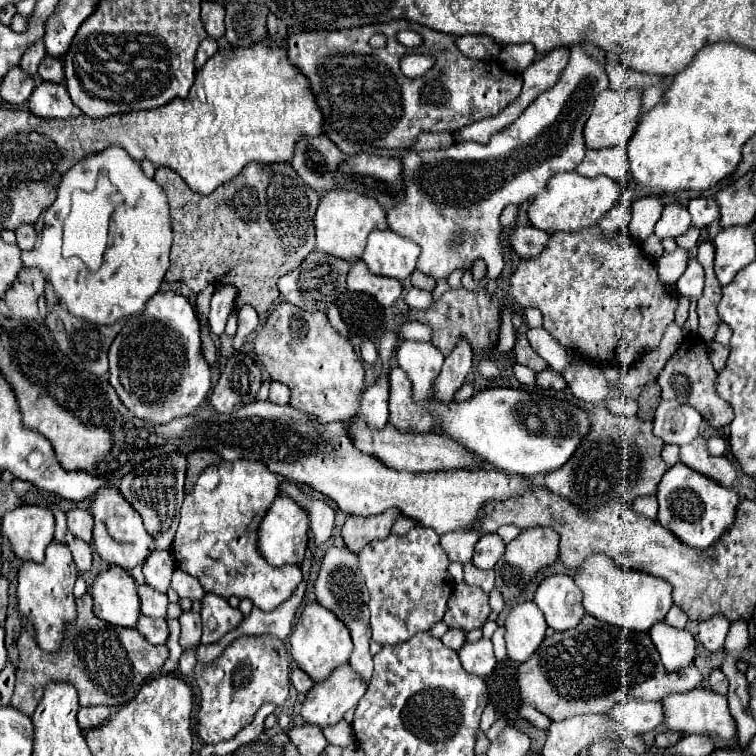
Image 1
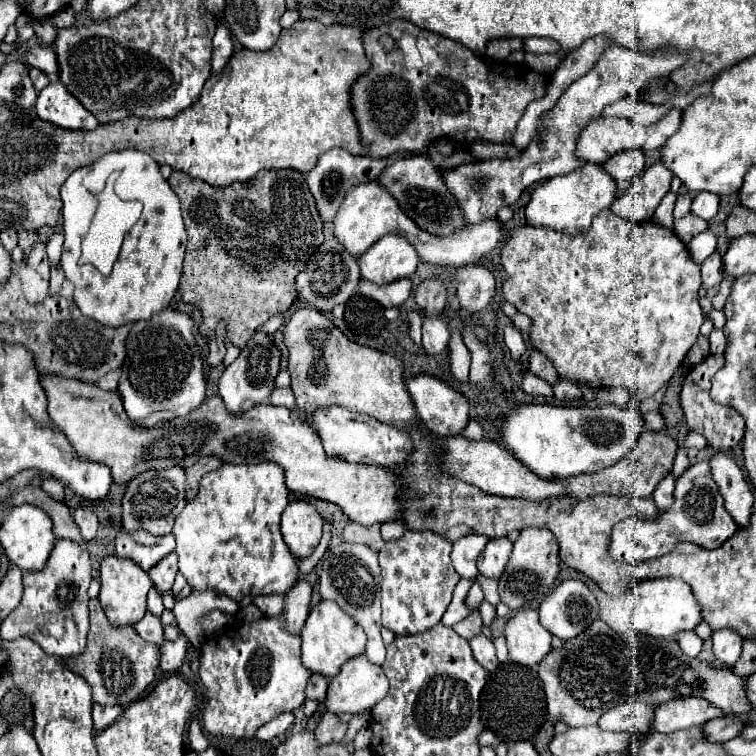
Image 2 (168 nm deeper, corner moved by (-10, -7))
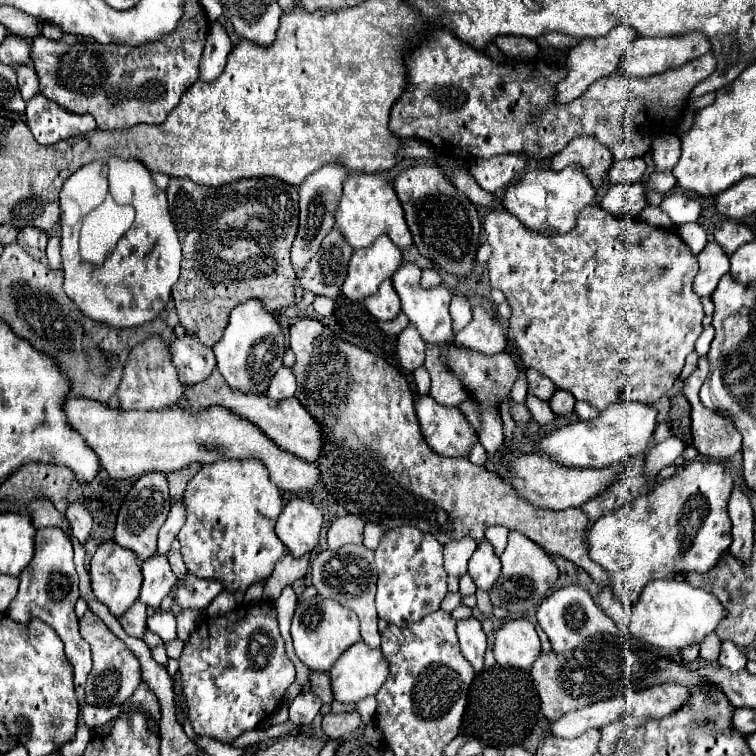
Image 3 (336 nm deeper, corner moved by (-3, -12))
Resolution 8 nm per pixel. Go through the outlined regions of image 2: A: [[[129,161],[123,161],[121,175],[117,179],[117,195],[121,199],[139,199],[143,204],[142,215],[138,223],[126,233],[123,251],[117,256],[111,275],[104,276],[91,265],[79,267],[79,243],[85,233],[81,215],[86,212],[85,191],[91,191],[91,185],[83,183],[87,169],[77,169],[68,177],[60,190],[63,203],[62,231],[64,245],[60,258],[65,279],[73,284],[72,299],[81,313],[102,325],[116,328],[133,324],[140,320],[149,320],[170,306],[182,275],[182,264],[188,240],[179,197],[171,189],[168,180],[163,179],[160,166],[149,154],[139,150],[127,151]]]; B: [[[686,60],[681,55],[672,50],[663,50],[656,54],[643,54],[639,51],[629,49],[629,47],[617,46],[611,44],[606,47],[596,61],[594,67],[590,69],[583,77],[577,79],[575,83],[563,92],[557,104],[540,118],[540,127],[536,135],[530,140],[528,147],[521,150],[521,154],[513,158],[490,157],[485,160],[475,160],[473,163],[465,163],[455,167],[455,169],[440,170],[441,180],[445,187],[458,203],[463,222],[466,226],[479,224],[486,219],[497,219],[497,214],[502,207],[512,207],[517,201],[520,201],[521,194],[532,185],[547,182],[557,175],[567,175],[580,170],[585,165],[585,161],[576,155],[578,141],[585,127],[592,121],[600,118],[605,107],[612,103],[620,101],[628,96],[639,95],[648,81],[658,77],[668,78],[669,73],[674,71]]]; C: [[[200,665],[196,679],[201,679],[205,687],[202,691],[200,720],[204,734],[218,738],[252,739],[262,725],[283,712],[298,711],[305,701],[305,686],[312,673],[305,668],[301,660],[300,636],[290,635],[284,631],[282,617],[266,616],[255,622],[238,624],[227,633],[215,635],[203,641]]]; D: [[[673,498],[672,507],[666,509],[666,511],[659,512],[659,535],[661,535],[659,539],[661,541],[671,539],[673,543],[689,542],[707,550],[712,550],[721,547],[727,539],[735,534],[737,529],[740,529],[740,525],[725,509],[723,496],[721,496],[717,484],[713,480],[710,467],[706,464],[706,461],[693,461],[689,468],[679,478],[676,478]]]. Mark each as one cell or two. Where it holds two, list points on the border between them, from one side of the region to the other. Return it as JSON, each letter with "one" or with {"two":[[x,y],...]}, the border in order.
{"A":"one","B":"one","C":"one","D":"one"}

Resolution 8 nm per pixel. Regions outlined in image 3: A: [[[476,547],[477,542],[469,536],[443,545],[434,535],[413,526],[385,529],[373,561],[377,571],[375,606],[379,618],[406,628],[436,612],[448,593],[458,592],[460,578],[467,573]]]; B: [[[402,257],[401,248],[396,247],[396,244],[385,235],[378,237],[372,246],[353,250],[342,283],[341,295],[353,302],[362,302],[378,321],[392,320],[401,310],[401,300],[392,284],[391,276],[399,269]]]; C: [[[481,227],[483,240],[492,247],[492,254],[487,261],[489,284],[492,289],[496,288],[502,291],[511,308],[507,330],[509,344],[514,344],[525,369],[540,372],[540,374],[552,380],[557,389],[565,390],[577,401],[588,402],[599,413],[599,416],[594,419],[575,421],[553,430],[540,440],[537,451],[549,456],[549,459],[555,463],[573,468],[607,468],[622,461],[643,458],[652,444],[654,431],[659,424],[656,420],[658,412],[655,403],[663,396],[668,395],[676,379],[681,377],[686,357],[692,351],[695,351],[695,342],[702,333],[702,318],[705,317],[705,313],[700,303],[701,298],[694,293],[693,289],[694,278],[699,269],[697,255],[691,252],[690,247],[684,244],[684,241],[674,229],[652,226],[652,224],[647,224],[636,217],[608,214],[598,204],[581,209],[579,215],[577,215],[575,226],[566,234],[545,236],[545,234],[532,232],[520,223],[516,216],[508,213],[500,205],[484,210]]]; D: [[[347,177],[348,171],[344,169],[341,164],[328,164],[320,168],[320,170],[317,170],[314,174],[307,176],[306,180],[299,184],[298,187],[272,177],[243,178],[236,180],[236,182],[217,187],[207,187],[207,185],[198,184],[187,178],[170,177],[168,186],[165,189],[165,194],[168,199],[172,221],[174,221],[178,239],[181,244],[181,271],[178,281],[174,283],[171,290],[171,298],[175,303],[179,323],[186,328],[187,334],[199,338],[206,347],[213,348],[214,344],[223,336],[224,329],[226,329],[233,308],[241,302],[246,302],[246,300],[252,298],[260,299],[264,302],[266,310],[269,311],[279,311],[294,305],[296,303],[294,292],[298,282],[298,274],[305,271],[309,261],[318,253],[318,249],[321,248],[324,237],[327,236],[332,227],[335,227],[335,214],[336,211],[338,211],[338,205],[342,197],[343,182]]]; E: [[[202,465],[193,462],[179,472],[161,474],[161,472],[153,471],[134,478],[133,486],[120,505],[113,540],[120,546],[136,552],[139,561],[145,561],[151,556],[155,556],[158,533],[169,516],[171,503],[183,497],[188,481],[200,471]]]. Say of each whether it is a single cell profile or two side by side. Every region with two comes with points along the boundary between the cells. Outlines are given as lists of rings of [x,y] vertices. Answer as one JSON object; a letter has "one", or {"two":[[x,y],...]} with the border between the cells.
{"A":{"two":[[443,545],[442,566],[446,574],[446,589],[449,592]]},"B":{"two":[[390,278],[384,279],[374,293],[361,301]]},"C":{"two":[[654,405],[635,400],[621,400],[610,403],[599,413]]},"D":{"two":[[297,187],[297,228],[289,248],[289,259],[297,274]]},"E":{"two":[[165,474],[168,496],[171,502]]}}

